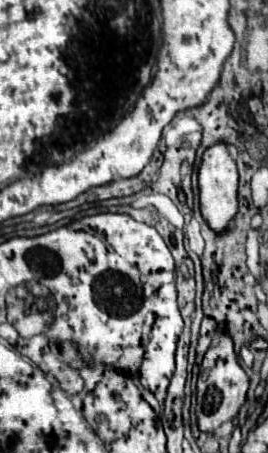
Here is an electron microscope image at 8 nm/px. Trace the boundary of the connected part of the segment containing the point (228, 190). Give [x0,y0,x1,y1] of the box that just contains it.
[198,142,238,232]

